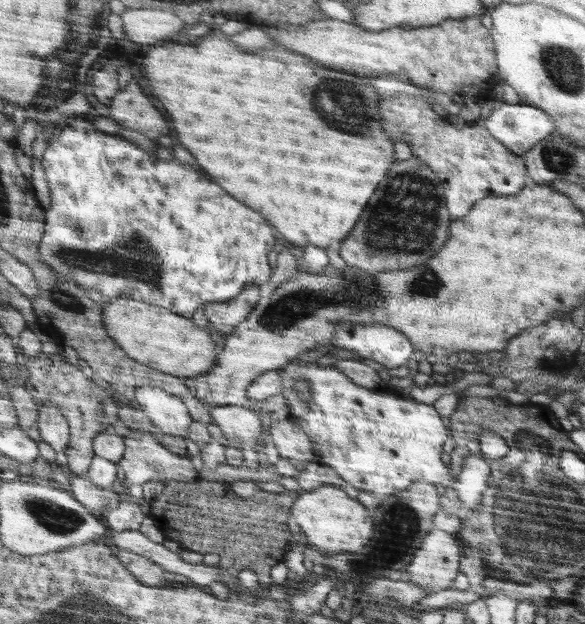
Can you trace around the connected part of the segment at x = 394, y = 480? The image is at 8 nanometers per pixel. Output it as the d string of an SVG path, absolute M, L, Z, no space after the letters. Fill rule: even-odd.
M315 359L307 365L289 363L280 370L281 394L287 399L289 417L309 417L313 413L313 405L297 394L293 386L295 381L309 383L309 399L317 403L315 411L321 413L323 421L317 423L323 423L323 427L307 427L309 423L299 423L303 425L301 429L305 429L305 433L317 441L317 463L329 465L339 473L341 479L377 497L404 492L419 479L425 479L431 484L455 489L458 499L473 511L481 505L482 493L487 488L491 473L490 467L479 456L468 454L458 481L457 477L451 475L449 467L441 463L441 445L447 439L441 413L435 413L431 405L417 403L410 398L401 399L401 396L395 397L389 393L377 393L357 385L337 367L320 366L319 360Z

